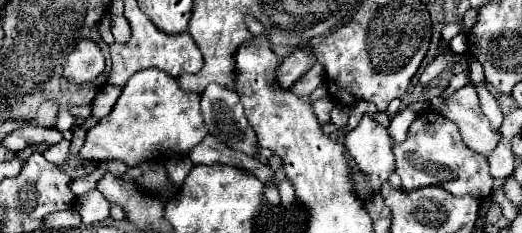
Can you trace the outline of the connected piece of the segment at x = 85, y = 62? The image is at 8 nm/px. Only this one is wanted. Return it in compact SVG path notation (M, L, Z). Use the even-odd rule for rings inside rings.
M81 39L65 63L63 77L67 77L71 83L85 83L101 75L103 69L105 57L99 45L93 39Z

